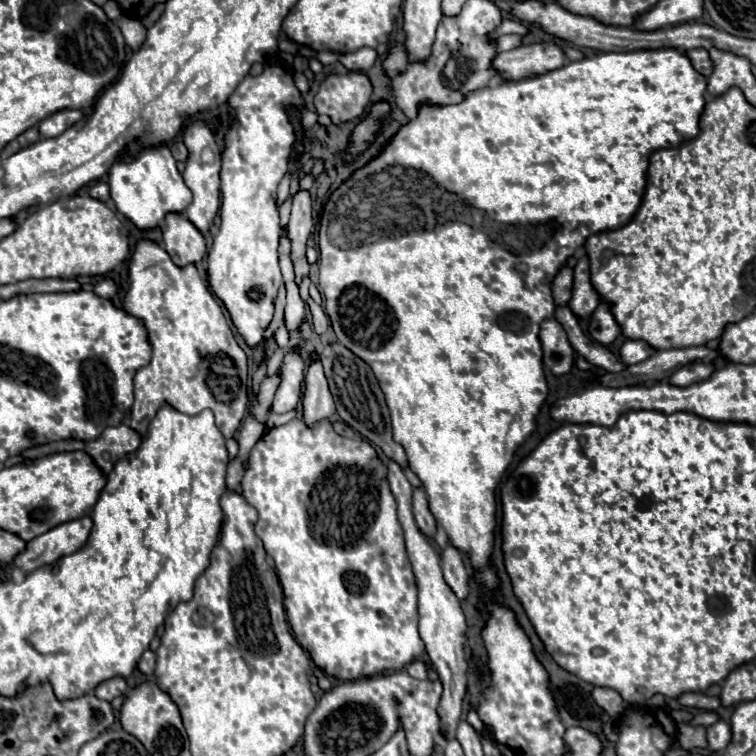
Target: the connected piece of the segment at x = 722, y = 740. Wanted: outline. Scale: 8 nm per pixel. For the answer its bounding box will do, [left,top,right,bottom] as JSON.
[708,721,730,751]

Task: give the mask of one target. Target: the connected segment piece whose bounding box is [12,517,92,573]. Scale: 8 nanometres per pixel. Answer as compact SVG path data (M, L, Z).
M80 517L76 521L58 525L56 529L50 529L48 533L28 541L26 549L14 557L12 565L24 573L30 573L40 565L50 565L56 559L72 555L78 549L82 549L90 531L92 531L90 517Z

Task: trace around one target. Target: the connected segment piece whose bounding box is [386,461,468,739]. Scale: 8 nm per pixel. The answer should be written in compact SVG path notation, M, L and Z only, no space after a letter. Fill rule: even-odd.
M386 461L388 467L388 481L392 487L392 495L398 503L398 521L404 529L406 535L406 551L408 551L408 559L412 563L414 575L416 575L416 583L418 583L418 615L420 615L420 637L426 643L426 651L430 657L432 667L438 671L438 677L444 685L444 695L438 707L440 719L442 719L442 733L446 739L454 739L454 731L458 727L460 721L460 713L462 713L462 701L464 701L464 693L466 693L466 619L464 613L460 609L460 601L454 595L454 591L450 589L450 585L444 581L442 575L442 567L440 567L440 555L436 553L436 549L428 543L428 539L420 533L420 529L416 527L414 515L412 515L412 485L408 483L406 475L402 473L402 469L394 463L394 461Z

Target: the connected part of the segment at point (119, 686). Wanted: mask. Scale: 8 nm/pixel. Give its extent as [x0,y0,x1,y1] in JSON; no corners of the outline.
[94,677,128,701]

